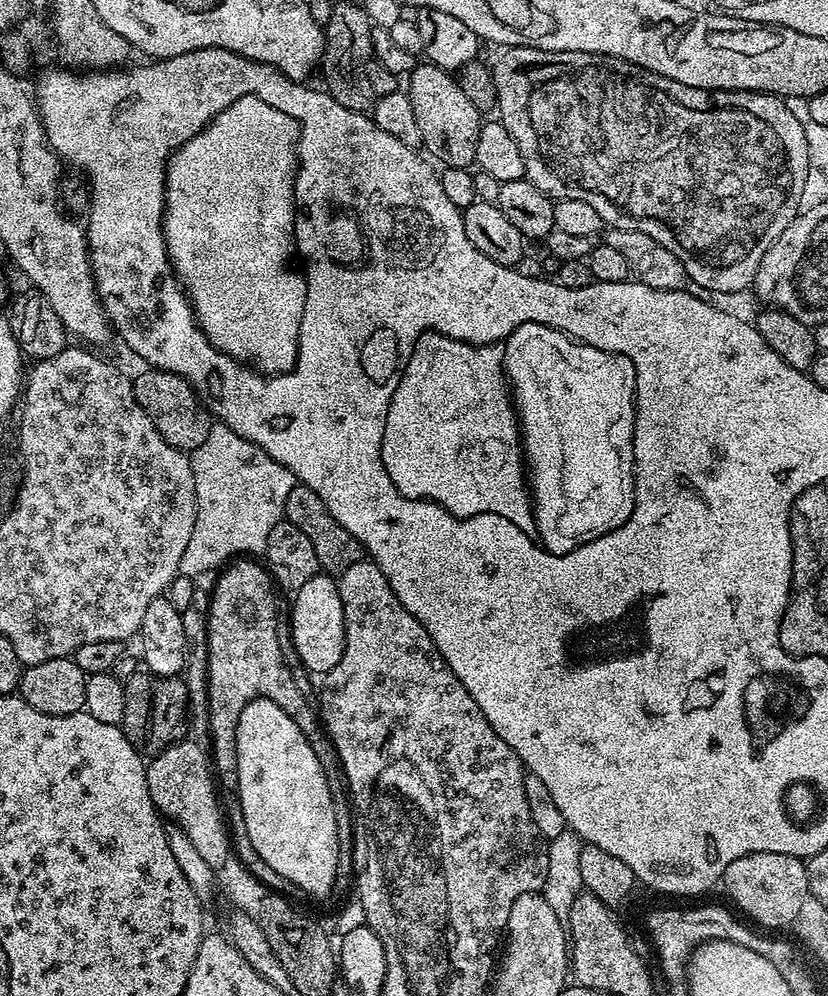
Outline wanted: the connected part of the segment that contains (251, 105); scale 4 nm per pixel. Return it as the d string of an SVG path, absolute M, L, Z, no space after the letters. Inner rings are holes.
M236 96L217 116L206 125L197 136L191 136L185 144L177 148L172 153L164 174L164 241L168 247L168 259L171 267L174 269L175 275L178 277L186 295L189 304L192 306L192 315L196 317L196 323L200 329L206 334L206 338L220 352L225 352L228 356L232 356L235 360L243 360L245 364L256 369L257 372L263 372L269 376L278 376L281 372L289 372L296 365L296 359L300 353L300 331L302 330L302 318L304 317L304 303L308 297L308 281L305 273L300 272L292 265L292 256L294 257L294 225L296 223L296 210L294 207L294 189L296 187L296 169L298 167L298 145L300 142L300 123L290 114L282 114L282 110L274 110L274 106L270 106L266 102L262 102L262 98L257 96Z

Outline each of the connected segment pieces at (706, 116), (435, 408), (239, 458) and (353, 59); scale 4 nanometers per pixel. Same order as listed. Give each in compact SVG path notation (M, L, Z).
M505 47L501 52L504 53L497 58L496 64L493 63L491 65L494 86L498 90L498 98L496 99L498 119L501 124L506 126L506 130L510 130L514 142L518 142L518 150L522 150L524 174L527 180L534 182L534 186L538 186L538 190L542 190L546 195L551 196L553 201L578 198L582 202L590 202L590 206L594 206L594 210L598 210L598 214L602 214L602 218L608 228L642 230L642 234L650 234L650 238L655 238L656 241L662 242L662 246L666 246L666 250L674 250L674 254L678 254L678 258L686 266L689 281L693 285L697 284L698 287L705 288L708 292L740 292L743 288L751 289L753 287L756 271L762 262L762 254L766 254L766 250L770 250L770 246L774 246L778 234L782 234L782 230L786 230L786 226L790 226L790 222L801 211L802 203L800 204L800 199L803 198L804 187L808 184L810 161L808 159L808 147L806 146L806 134L802 130L798 118L794 118L794 114L790 114L790 110L786 110L781 97L767 92L723 92L717 88L686 86L682 82L674 82L665 76L647 72L645 68L639 68L637 64L628 64L624 60L619 60L616 56L599 56L593 52L547 52L537 48L510 47Z
M434 331L421 334L416 343L416 349L410 354L410 362L398 382L398 390L394 390L394 398L390 398L390 410L386 414L386 430L382 434L380 453L390 482L394 482L396 489L408 499L430 500L434 504L441 504L447 512L455 516L477 516L487 512L498 514L502 518L510 518L510 522L524 533L528 535L535 533L536 515L532 512L532 497L529 485L526 483L524 445L508 378L504 375L504 349L500 344L467 344L465 340L455 340Z
M219 422L213 423L206 442L202 442L202 446L198 446L191 452L190 459L196 491L196 517L194 518L194 534L190 534L186 554L182 554L180 575L199 578L203 572L216 567L219 569L233 558L240 558L245 554L263 553L266 542L270 538L270 530L274 530L276 523L284 519L286 498L298 482L294 474L290 474L290 470L282 466L282 462L274 462L274 458L270 458L266 450L242 438L242 434L234 434L230 426Z
M333 3L333 14L330 20L322 25L324 45L328 48L325 67L328 68L328 85L330 94L338 106L346 106L346 110L354 110L365 114L371 113L376 104L374 89L370 86L370 78L366 74L366 66L373 59L372 29L374 27L363 7L356 4Z

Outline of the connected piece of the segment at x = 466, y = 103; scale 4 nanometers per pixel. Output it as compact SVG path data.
M420 62L413 72L407 73L406 80L410 106L414 106L418 130L422 130L423 151L429 157L437 156L441 165L449 168L475 165L482 113L476 109L474 102L470 102L470 98L466 98L459 79L444 68Z

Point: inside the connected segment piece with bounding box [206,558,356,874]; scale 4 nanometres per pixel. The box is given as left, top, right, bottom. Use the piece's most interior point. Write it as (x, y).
(245, 662)

